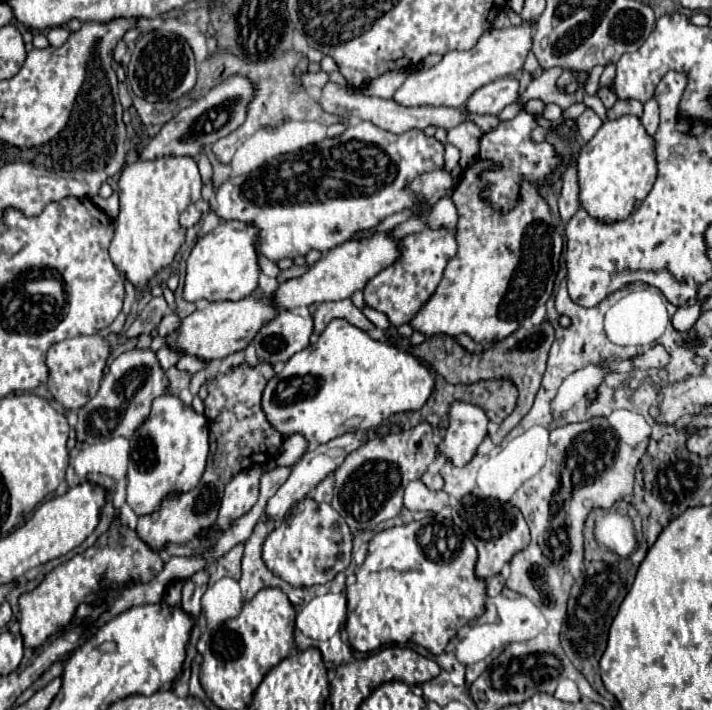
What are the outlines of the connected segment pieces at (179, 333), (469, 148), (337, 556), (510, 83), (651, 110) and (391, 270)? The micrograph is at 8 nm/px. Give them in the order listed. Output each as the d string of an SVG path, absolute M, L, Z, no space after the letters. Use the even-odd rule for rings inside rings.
M258 290L258 298L246 298L238 302L212 302L202 310L194 310L190 316L182 318L178 330L172 336L166 336L166 346L174 352L196 356L204 362L226 358L238 350L244 350L256 336L256 332L276 316L276 308L272 308L272 300Z
M460 124L448 132L448 142L462 152L462 158L460 158L462 168L476 162L480 138L482 138L482 132L480 128L476 128L476 124Z
M304 498L290 510L288 520L268 534L262 558L276 576L300 588L330 582L338 572L348 568L350 552L352 534L348 524L344 524L344 518L330 504L318 504L312 498Z
M500 78L478 88L466 102L466 110L474 114L500 114L506 106L518 100L518 82L514 78Z
M650 98L650 100L644 104L644 114L642 114L642 118L640 118L648 134L654 134L654 132L656 132L656 128L658 128L658 116L660 116L658 102L656 102L654 98Z
M424 228L422 232L402 238L398 250L400 250L398 260L390 264L388 268L380 270L364 286L366 304L378 312L384 312L394 328L408 324L436 292L444 276L446 264L450 262L452 256L456 256L456 250L458 250L456 232L448 228Z

